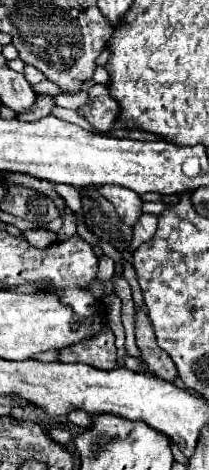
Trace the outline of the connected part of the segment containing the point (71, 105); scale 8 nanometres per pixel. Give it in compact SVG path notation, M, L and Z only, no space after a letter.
M79 91L75 95L57 95L57 107L65 107L65 109L73 109L73 111L85 107L87 101L89 101L87 91Z

